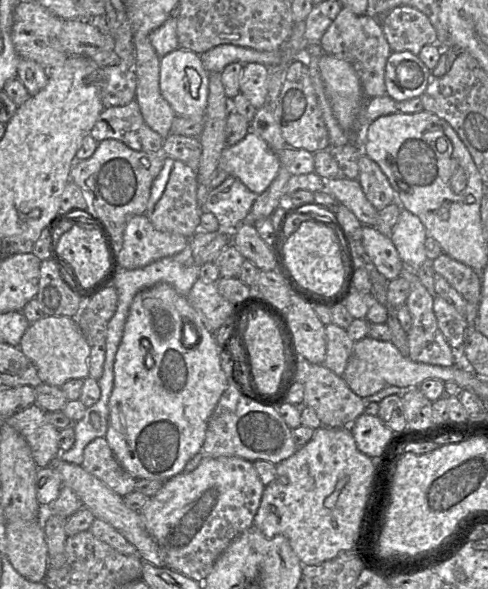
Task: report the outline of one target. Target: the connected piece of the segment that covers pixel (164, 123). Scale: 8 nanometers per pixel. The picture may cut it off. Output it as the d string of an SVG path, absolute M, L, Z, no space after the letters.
M134 33L135 73L137 101L145 123L161 137L166 138L177 116L164 99L159 87L161 58L153 48L149 37Z

